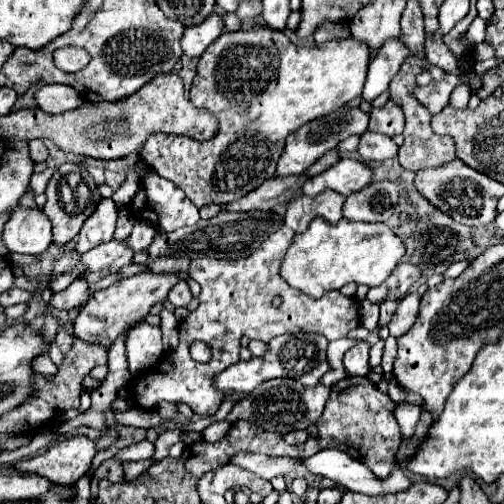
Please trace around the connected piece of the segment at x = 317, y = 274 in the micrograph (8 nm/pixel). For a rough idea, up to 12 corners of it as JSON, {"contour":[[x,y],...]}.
{"contour":[[315,217],[281,265],[319,299],[381,285],[403,259],[385,223]]}

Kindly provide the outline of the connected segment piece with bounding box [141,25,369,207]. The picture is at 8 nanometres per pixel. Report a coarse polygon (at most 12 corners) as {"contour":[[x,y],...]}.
{"contour":[[265,25],[199,57],[217,137],[151,133],[141,159],[197,207],[273,177],[289,133],[359,97],[355,39]]}

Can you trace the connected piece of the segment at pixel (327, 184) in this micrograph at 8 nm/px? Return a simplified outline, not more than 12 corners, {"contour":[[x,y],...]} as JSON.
{"contour":[[339,159],[301,187],[307,197],[325,189],[349,197],[373,173],[363,163]]}

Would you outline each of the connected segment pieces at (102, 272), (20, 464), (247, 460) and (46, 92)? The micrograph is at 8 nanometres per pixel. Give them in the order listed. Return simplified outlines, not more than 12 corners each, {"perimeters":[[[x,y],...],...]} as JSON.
{"perimeters":[[[107,241],[83,253],[79,279],[97,283],[131,263],[125,241]],[[77,435],[13,467],[53,483],[85,475],[95,443]],[[237,453],[231,463],[263,477],[287,475],[297,457]],[[43,85],[35,99],[53,115],[83,103],[69,85]]]}

